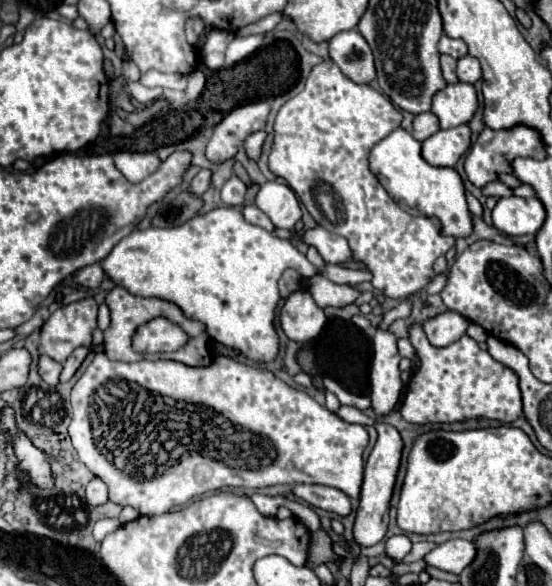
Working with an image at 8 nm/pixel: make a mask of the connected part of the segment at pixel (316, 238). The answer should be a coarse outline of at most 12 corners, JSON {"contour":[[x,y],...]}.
{"contour":[[320,226],[304,234],[324,262],[354,262],[348,242]]}

